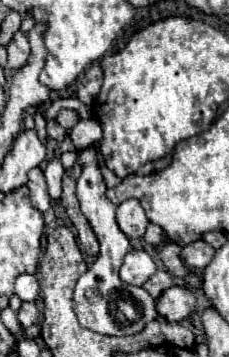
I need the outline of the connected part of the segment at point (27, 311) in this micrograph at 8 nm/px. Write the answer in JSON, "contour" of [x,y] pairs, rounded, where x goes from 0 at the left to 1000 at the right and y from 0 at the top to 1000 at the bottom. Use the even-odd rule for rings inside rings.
{"contour":[[[96,846],[87,868],[70,880],[79,880],[79,902],[96,908],[96,919],[122,919],[166,902],[166,863],[148,846]]]}

